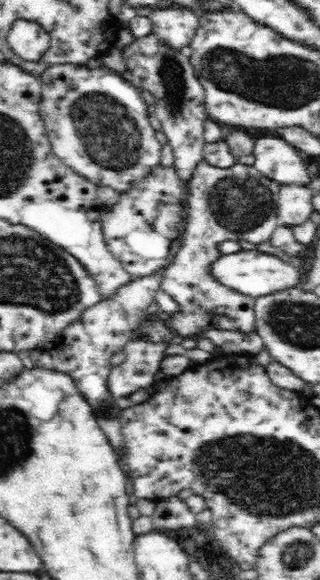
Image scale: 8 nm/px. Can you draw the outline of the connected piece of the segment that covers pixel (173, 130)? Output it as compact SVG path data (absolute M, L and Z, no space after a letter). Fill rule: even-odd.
M155 31L133 39L126 47L120 48L120 55L126 64L126 70L133 76L141 78L141 89L149 90L155 103L150 107L151 114L159 120L161 131L167 136L167 142L173 152L172 169L176 172L184 196L180 202L180 212L188 214L190 204L191 178L196 171L197 164L204 160L205 149L205 122L210 120L206 111L205 89L200 83L193 65L190 61L191 49L189 47L173 47L165 43Z

